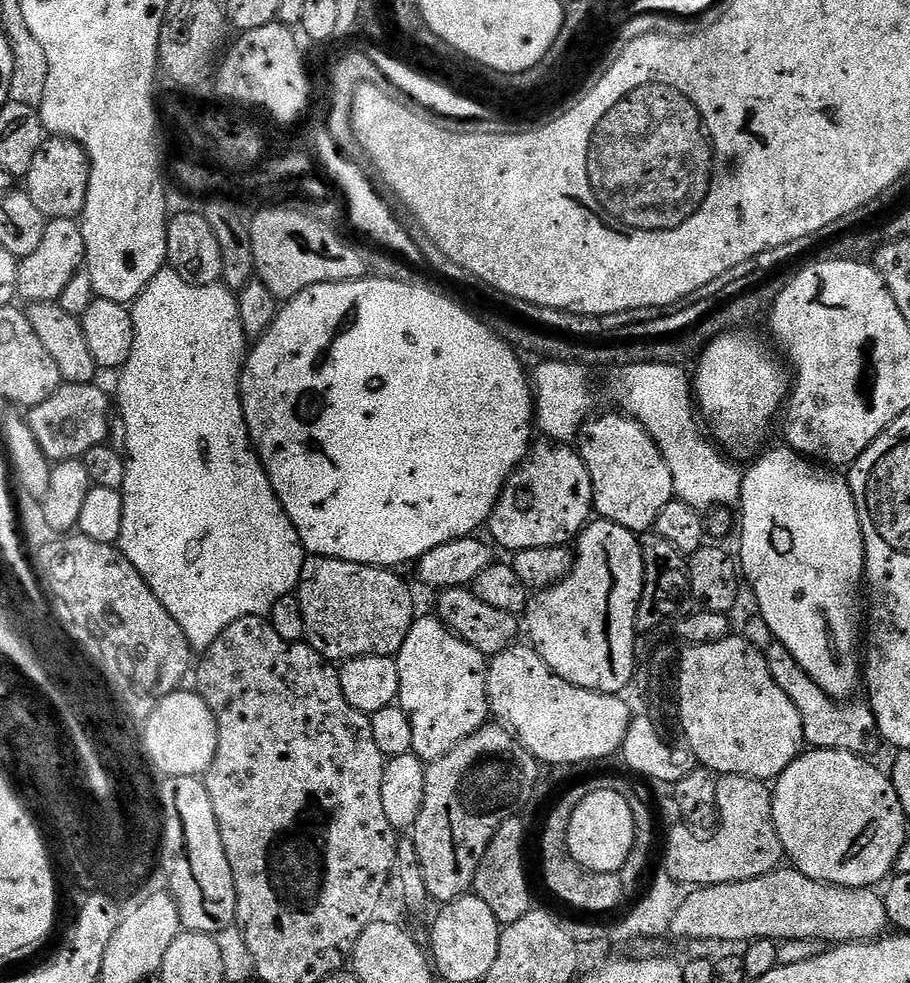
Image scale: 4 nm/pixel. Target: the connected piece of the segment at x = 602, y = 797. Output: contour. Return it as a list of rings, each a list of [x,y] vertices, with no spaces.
[[[600,788],[589,791],[586,798],[574,810],[566,833],[568,852],[576,863],[587,872],[619,873],[626,858],[630,858],[636,841],[634,814],[630,802],[626,802],[623,791],[612,788]]]

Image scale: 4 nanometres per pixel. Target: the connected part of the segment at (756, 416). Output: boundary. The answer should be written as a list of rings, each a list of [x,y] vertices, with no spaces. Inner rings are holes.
[[[729,331],[708,344],[698,356],[696,376],[694,372],[694,396],[699,411],[706,420],[708,415],[711,431],[720,432],[719,443],[725,449],[762,435],[772,419],[781,415],[790,395],[789,373],[788,376],[784,373],[783,366],[762,341],[742,333]]]

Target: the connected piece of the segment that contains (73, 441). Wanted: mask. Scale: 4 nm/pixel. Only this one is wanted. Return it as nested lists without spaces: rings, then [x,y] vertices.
[[[61,383],[59,390],[50,394],[46,402],[27,409],[26,419],[38,446],[48,455],[49,461],[78,460],[94,446],[105,443],[108,436],[108,419],[114,416],[114,404],[99,388],[99,383],[66,384]]]

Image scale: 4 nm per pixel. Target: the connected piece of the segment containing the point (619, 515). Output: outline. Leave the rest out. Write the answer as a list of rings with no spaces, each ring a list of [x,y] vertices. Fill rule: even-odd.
[[[616,412],[598,416],[585,423],[578,437],[580,457],[584,459],[584,465],[586,470],[590,470],[592,479],[592,503],[595,515],[599,519],[609,520],[637,534],[643,534],[647,528],[648,531],[655,529],[658,514],[662,514],[662,510],[674,499],[674,482],[670,466],[660,453],[659,446],[652,441],[652,435],[637,420],[633,420],[627,414],[619,416]]]

